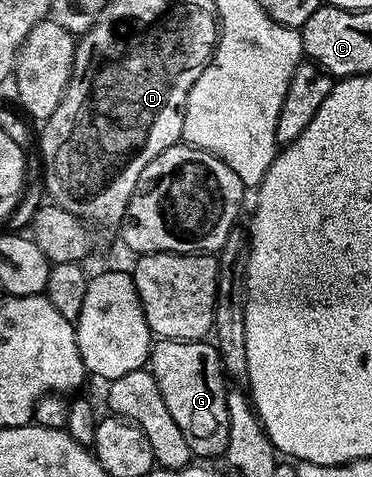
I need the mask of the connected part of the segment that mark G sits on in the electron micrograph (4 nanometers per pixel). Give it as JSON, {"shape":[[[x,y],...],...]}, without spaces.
{"shape":[[[160,339],[151,349],[149,370],[157,382],[157,390],[161,390],[161,398],[165,398],[165,406],[169,406],[169,414],[173,414],[173,422],[181,426],[189,450],[196,457],[222,457],[229,442],[229,384],[218,347],[203,340]]]}

